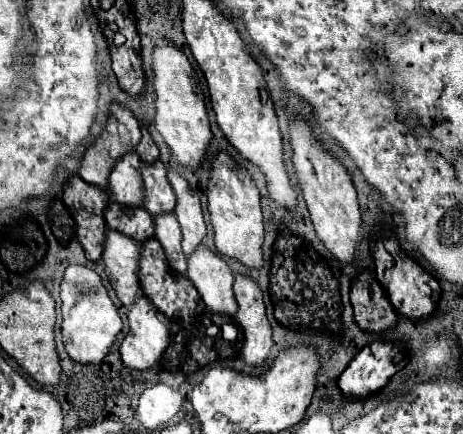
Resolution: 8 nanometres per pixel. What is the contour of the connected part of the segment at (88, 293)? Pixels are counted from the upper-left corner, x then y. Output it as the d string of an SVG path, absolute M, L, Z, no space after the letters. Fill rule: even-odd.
M69 265L61 281L61 301L63 301L61 331L63 331L63 341L69 357L77 363L95 363L95 365L101 363L123 329L119 311L109 299L109 293L101 277L89 267Z

